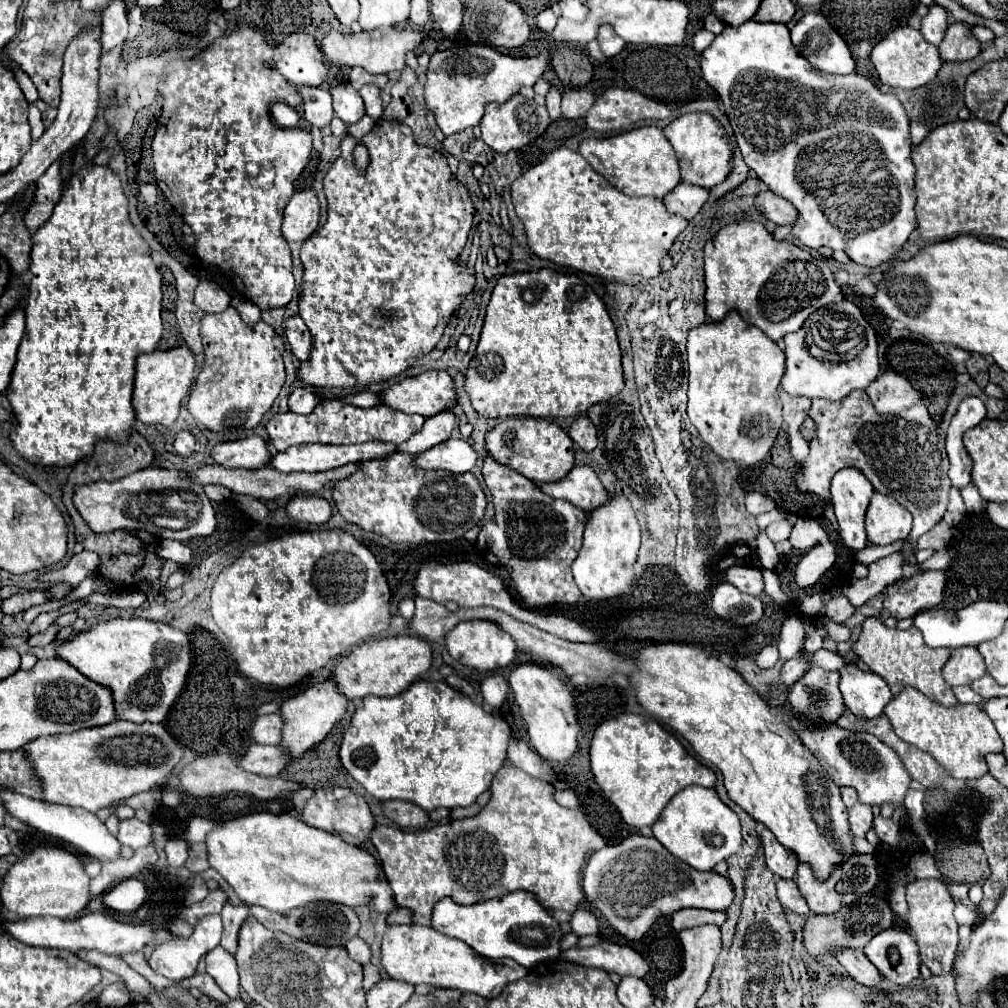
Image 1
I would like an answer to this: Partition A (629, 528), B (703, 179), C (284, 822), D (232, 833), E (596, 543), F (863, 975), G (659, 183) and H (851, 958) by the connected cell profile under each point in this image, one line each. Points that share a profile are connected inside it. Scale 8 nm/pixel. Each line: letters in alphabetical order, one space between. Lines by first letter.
A E
B
C D
F H
G

